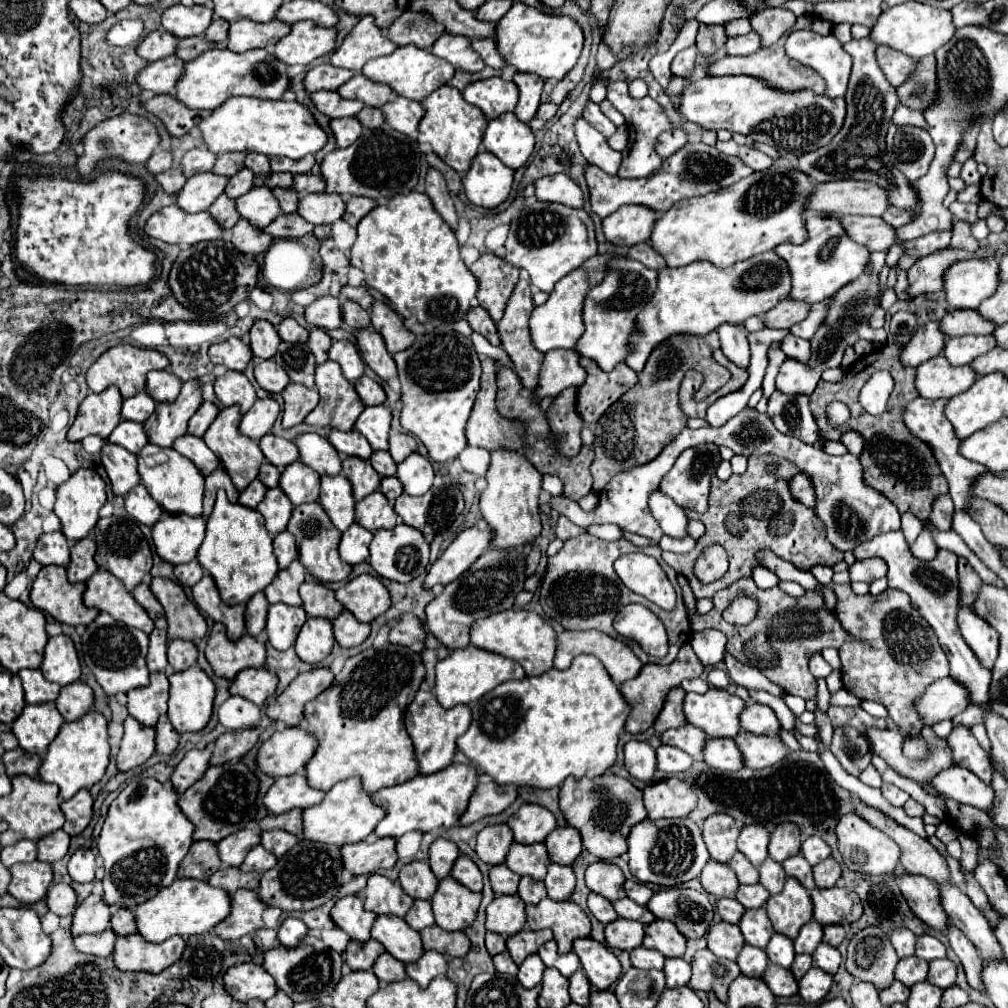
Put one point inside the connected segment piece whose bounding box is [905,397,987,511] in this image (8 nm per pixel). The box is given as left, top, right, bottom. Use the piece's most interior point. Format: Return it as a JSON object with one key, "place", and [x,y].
{"place":[925,418]}

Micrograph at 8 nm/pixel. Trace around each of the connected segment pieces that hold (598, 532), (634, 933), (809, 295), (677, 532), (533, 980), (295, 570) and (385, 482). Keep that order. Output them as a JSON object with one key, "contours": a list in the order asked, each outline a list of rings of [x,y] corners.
{"contours":[[[[591,525],[587,533],[605,541],[615,541],[621,537],[621,529],[617,525]]],[[[615,919],[613,923],[605,925],[605,941],[613,949],[631,951],[643,941],[643,925],[639,921]]],[[[837,215],[807,217],[807,231],[809,231],[809,239],[805,243],[801,243],[801,245],[783,243],[783,245],[775,247],[775,251],[789,265],[789,271],[793,277],[791,297],[803,299],[809,303],[819,303],[825,297],[835,295],[841,287],[845,287],[853,279],[857,279],[865,271],[871,253],[867,247],[853,243],[853,239],[849,239],[849,235],[845,235],[845,229],[841,227],[841,219]]],[[[653,491],[649,497],[649,507],[665,535],[669,535],[671,539],[687,537],[689,519],[687,519],[685,511],[673,503],[671,497],[661,495],[661,491]]],[[[533,953],[533,955],[529,955],[529,957],[519,965],[519,975],[517,975],[517,979],[519,979],[519,983],[521,983],[523,987],[531,989],[531,987],[535,987],[535,985],[541,983],[543,971],[545,971],[545,965],[541,963],[541,957],[539,957],[537,953]]],[[[295,559],[287,569],[279,571],[275,579],[265,589],[269,603],[287,603],[301,605],[299,585],[305,581],[305,567]]],[[[383,477],[379,491],[381,491],[389,501],[395,501],[395,499],[403,493],[403,485],[401,485],[401,481],[399,481],[397,477]]]]}

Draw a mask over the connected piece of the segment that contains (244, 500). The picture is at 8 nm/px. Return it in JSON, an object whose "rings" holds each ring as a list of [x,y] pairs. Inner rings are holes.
{"rings":[[[255,479],[241,495],[239,495],[239,503],[241,505],[245,505],[245,507],[251,507],[251,509],[255,509],[261,501],[263,501],[263,497],[265,497],[265,491],[267,491],[267,487],[259,481],[259,479]]]}

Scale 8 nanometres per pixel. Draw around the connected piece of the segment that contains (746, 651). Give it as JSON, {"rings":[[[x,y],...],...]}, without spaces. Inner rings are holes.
{"rings":[[[745,577],[745,579],[737,579],[727,589],[717,591],[713,603],[715,607],[711,613],[691,615],[693,631],[703,631],[703,629],[723,631],[727,635],[727,651],[737,661],[753,669],[759,669],[769,681],[779,685],[785,693],[803,699],[809,699],[817,693],[817,681],[809,673],[809,659],[827,647],[839,649],[843,643],[853,641],[853,635],[847,635],[837,615],[825,607],[825,597],[819,591],[805,591],[803,597],[791,597],[783,593],[779,587],[759,589],[751,577]],[[739,591],[747,591],[749,595],[757,597],[761,603],[757,617],[747,625],[731,625],[721,617],[727,603]]]}

